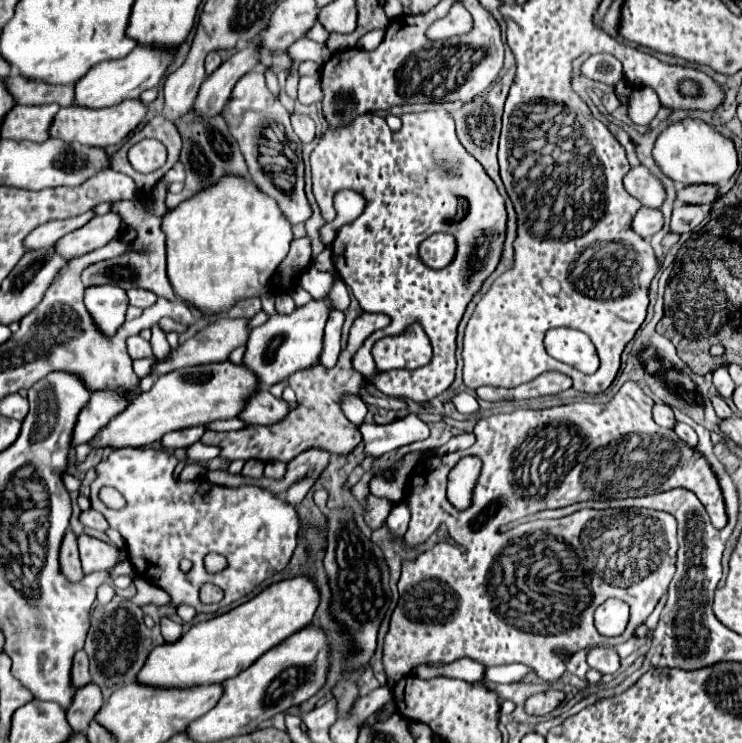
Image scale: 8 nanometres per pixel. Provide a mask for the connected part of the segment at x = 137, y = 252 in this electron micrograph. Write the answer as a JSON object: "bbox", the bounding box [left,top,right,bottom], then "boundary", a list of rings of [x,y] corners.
{"bbox":[84,201,176,301],"boundary":[[[116,201],[116,203],[112,203],[112,211],[116,211],[126,221],[128,227],[136,230],[134,251],[126,253],[122,257],[116,257],[116,259],[106,259],[106,261],[88,265],[84,269],[84,287],[118,285],[124,291],[128,291],[132,287],[142,287],[142,289],[154,291],[158,297],[166,297],[170,301],[176,301],[174,289],[172,289],[168,275],[166,275],[166,236],[160,229],[160,217],[146,213],[140,201]]]}

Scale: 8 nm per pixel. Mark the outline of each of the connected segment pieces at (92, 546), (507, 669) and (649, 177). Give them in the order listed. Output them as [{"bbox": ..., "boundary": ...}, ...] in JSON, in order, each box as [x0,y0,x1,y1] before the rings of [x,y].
[{"bbox":[78,533,122,575],"boundary":[[[86,533],[78,535],[78,549],[80,549],[82,569],[84,569],[86,575],[90,575],[94,571],[110,569],[122,557],[122,551],[116,545],[104,543],[104,541],[100,541],[96,537],[90,537]]]},{"bbox":[488,663,532,683],"boundary":[[[514,663],[514,665],[504,665],[504,667],[490,667],[488,669],[488,681],[494,683],[518,683],[522,681],[532,669],[522,665],[522,663]]]},{"bbox":[624,165,666,207],"boundary":[[[638,165],[624,177],[624,187],[646,207],[660,207],[666,199],[662,181],[644,165]]]}]

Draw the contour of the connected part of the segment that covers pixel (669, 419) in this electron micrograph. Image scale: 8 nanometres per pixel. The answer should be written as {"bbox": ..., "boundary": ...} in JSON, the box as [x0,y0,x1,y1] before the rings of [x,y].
{"bbox":[654,401,676,429],"boundary":[[[658,401],[656,407],[654,407],[654,421],[660,427],[668,427],[668,429],[672,429],[676,425],[676,419],[674,419],[672,409],[666,403],[662,403],[662,401]]]}

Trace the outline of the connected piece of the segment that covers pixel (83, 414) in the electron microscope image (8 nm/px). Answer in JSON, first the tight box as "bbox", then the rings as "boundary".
{"bbox":[70,391,128,447],"boundary":[[[112,391],[92,393],[88,405],[78,415],[70,445],[76,447],[80,443],[88,443],[100,431],[100,427],[104,427],[114,415],[126,409],[126,403],[128,399],[122,393],[112,393]]]}

